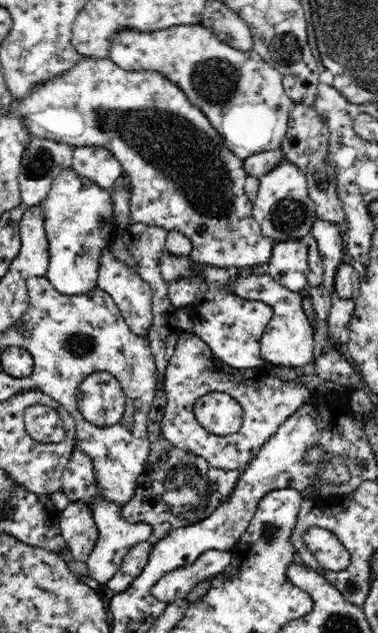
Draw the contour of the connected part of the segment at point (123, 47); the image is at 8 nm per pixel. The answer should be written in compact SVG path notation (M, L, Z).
M186 24L180 26L174 26L172 28L164 30L156 30L156 32L140 32L139 30L134 30L133 28L126 28L126 30L120 30L112 44L110 44L109 59L115 62L120 68L124 68L130 72L136 72L136 70L153 70L154 72L159 72L163 74L168 80L171 80L174 84L178 85L178 88L182 89L182 92L186 93L186 98L210 121L210 125L219 132L219 135L223 139L224 145L235 153L235 156L240 157L242 162L245 158L252 157L256 154L262 152L280 150L282 142L286 138L288 130L288 118L290 116L290 107L294 103L293 100L285 93L285 88L283 87L283 76L278 69L270 66L254 49L247 51L241 51L237 48L232 48L232 46L222 42L218 39L218 35L214 35L214 31L210 28L206 28L204 25L196 24Z

